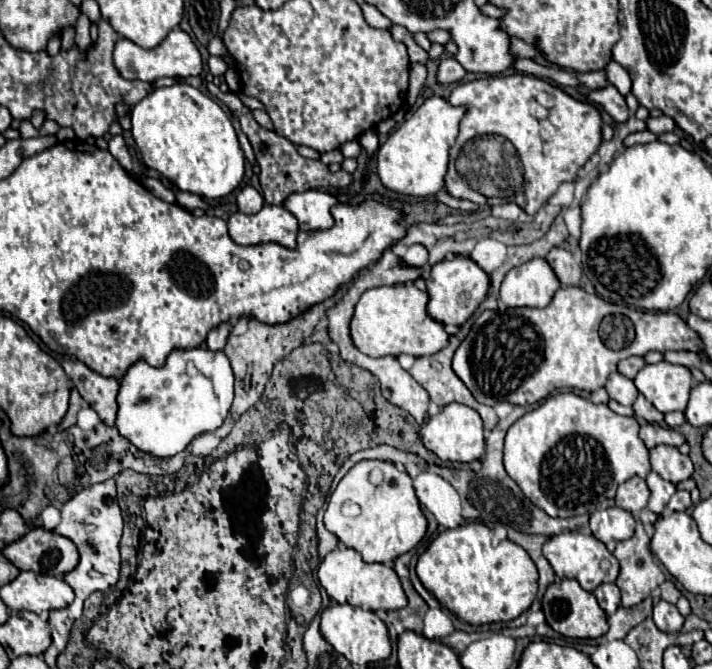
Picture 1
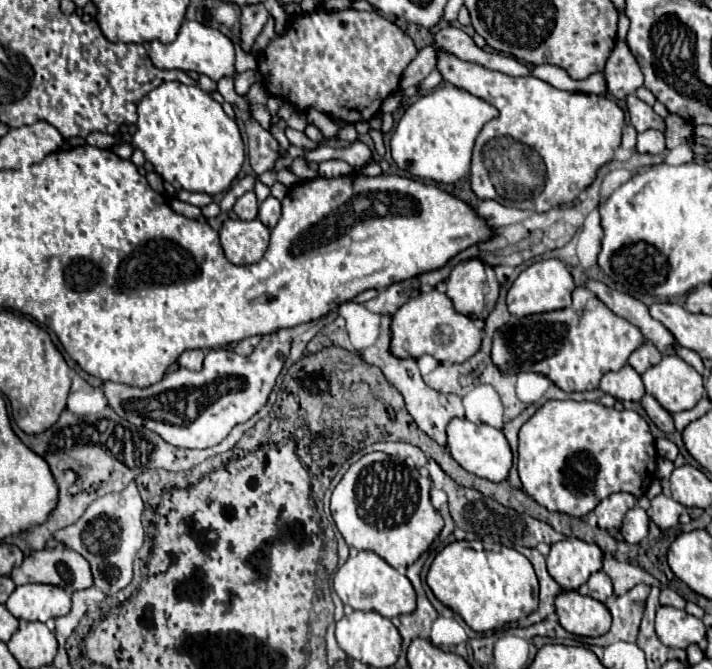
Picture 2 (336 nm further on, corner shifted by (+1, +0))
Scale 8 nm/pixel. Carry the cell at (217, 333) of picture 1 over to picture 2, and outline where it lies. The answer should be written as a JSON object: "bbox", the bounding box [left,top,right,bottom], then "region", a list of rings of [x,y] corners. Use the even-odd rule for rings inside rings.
{"bbox":[178,350,206,370],"region":[[[186,350],[178,358],[178,364],[188,370],[200,370],[204,366],[204,356],[206,356],[206,350]]]}

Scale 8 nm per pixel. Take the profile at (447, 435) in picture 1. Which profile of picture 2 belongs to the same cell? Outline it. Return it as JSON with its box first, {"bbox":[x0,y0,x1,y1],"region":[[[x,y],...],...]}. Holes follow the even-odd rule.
{"bbox":[446,418,512,482],"region":[[[454,418],[448,424],[446,434],[448,434],[448,452],[464,470],[492,482],[506,480],[508,470],[512,466],[512,452],[502,430],[496,430],[488,424],[474,424],[466,418]]]}

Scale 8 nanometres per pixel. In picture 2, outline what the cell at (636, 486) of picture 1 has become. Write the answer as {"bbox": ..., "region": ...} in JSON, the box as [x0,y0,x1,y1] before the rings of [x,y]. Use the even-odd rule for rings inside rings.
{"bbox":[596,492,636,528],"region":[[[616,492],[610,498],[604,498],[596,508],[600,528],[620,528],[624,514],[636,506],[636,498],[630,492]]]}

